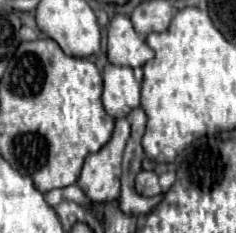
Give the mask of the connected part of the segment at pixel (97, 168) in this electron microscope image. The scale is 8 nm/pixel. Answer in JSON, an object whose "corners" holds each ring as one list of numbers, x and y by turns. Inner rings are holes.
{"corners":[[118,118,114,134,108,144,98,152,90,154,84,162,78,186,94,202,112,202,120,196,120,176,122,176,122,154,130,138,130,122]]}

